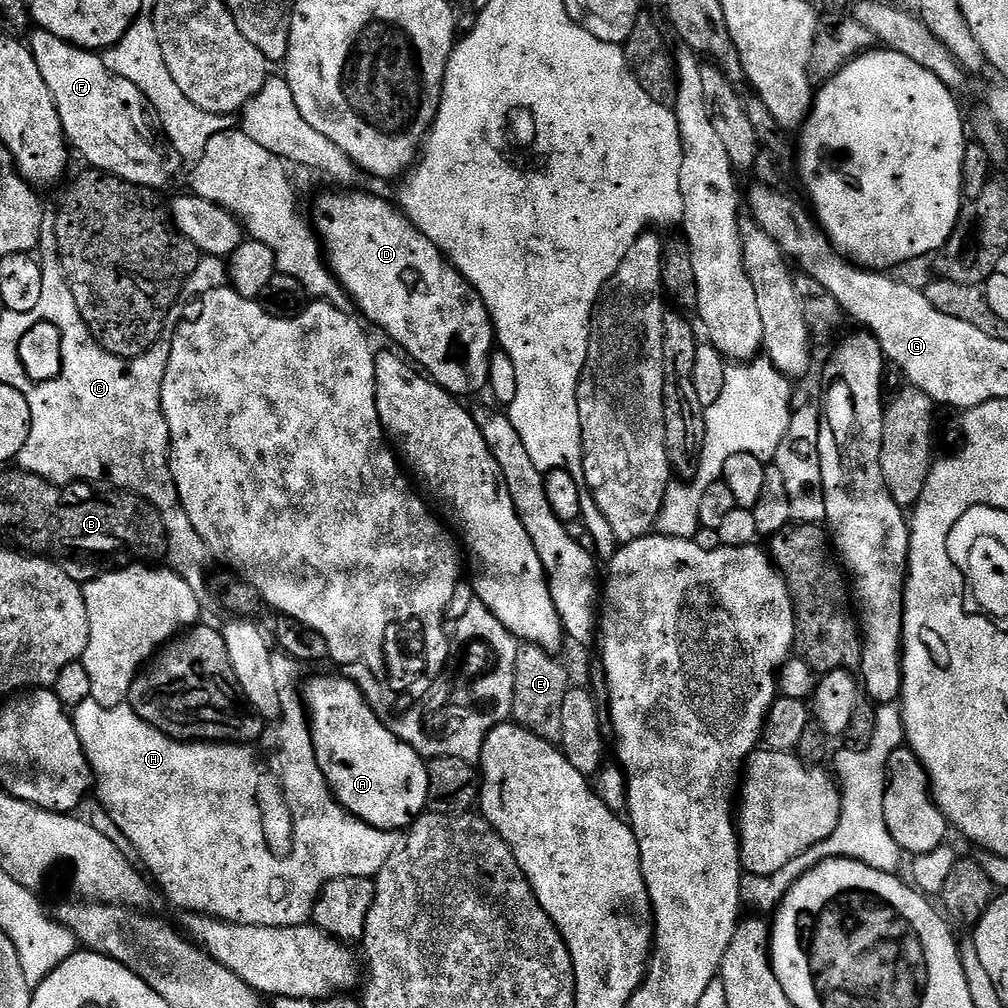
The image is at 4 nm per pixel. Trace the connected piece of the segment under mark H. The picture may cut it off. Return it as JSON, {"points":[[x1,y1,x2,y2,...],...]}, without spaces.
{"points":[[283,654,273,655,272,665,274,666,274,682,278,682,278,690,280,691,280,718,265,731,258,746,255,743,181,742,173,740,171,736,158,731,142,718,138,718,138,714,134,714,134,710,128,707,127,703,107,708,90,699,79,704,71,713,71,718,78,738,82,742,82,750,86,754,89,766,92,768,95,795,100,795,101,805,98,801,92,800,93,798,85,799,82,805,83,819,87,820,90,826,94,826,94,830,98,830,98,834,103,834,118,849,118,854,122,854,132,864,143,865,147,875,155,881,159,891,166,897,167,903,169,900,170,903,185,908,183,910,185,913,213,916,216,920,225,920,228,924,293,928,309,919,309,909,315,904,316,896,326,882,330,882,334,878,346,878,347,876,375,877,376,873,382,870,382,866,386,866,386,858,390,858,390,854,394,854,398,836,397,833,387,832,362,822,357,816,347,812,336,801,326,778,322,774,322,770,318,766,318,758,312,745,312,729,308,713,301,693,298,691,298,684,296,688,296,675,299,674,301,665,291,656]]}

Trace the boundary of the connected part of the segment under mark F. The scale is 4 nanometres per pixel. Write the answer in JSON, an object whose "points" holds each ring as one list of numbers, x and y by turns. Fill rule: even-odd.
{"points":[[36,28,27,37,26,43,32,52,34,62,38,62,38,70,42,70,42,78,46,78,46,86,50,86,50,94,58,106,58,118,62,118,64,136,75,151,77,148,84,155,84,160,88,163,85,165,108,172,111,176,121,176,126,182,134,182,138,186,163,189,163,184,175,174,176,167,181,167,182,161,172,151,167,139,159,135,156,137,152,132,143,136,132,125,132,120,144,120,150,116,148,99,140,93,138,86,106,70,103,59,95,51,80,48,77,44,68,44,62,38,50,34,45,28]]}

